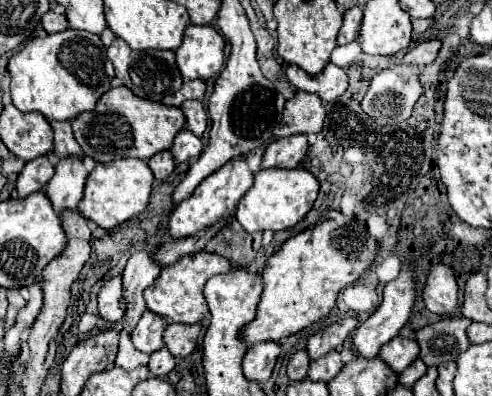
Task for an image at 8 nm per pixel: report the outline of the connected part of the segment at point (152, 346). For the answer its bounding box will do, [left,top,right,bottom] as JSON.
[130,311,170,353]

